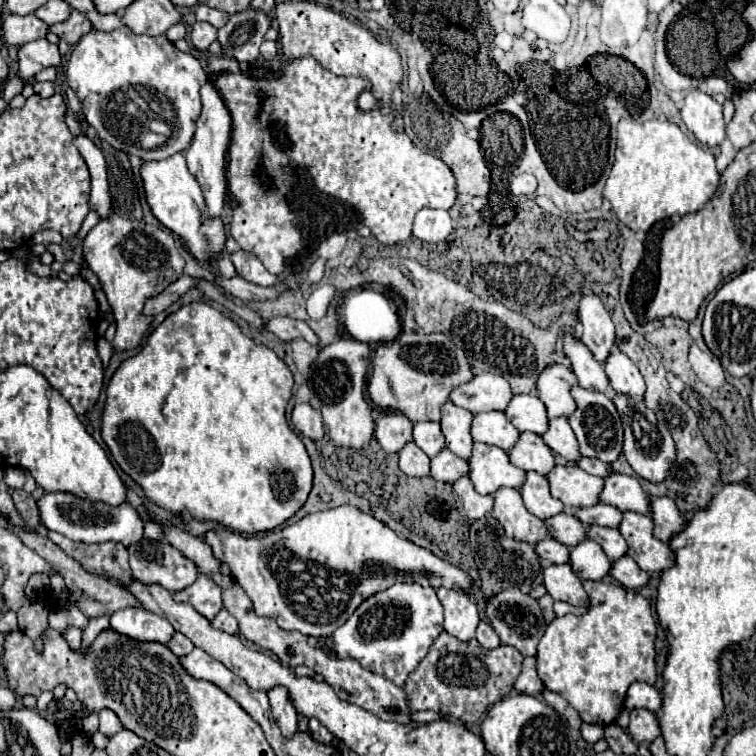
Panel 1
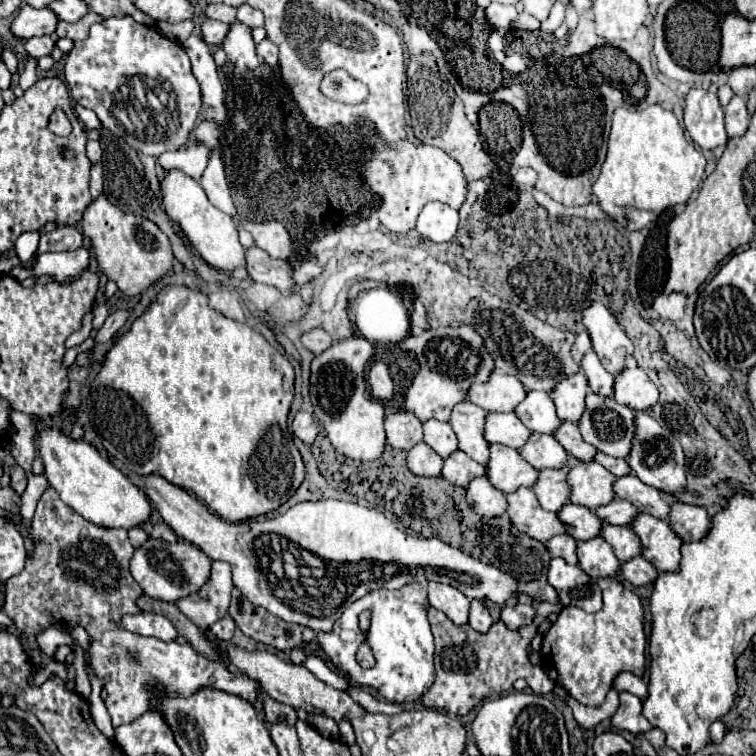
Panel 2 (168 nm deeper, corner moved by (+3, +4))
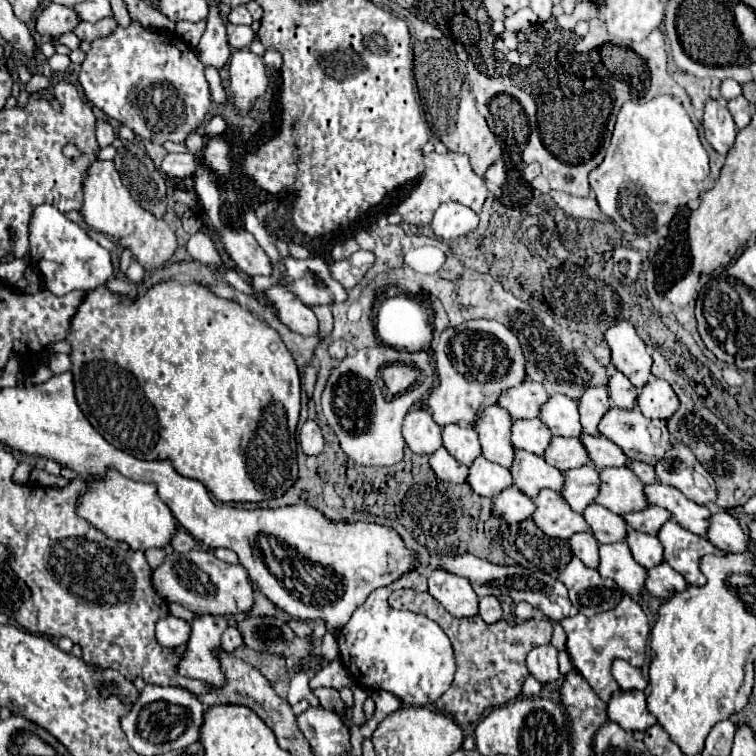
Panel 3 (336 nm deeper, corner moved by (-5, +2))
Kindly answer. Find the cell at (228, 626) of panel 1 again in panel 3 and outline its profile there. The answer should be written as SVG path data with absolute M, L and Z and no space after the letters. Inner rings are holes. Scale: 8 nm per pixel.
M228 626L226 632L222 634L222 650L232 654L238 646L242 646L242 634L234 626Z

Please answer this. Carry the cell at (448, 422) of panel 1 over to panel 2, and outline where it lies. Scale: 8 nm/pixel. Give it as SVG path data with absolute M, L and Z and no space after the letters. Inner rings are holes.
M468 400L456 404L450 414L450 426L458 438L458 448L480 464L488 462L488 442L484 440L484 416L486 412Z

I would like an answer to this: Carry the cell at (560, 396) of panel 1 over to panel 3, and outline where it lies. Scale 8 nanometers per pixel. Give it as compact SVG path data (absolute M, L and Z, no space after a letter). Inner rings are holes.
M596 386L588 388L582 398L578 400L578 410L580 410L580 422L582 422L582 432L590 436L600 436L598 422L602 416L610 410L610 396L606 386Z

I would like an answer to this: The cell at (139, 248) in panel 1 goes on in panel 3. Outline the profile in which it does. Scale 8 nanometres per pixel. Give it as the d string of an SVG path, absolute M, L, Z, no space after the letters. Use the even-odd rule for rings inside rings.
M94 160L86 168L86 176L82 180L82 192L84 192L82 216L92 230L104 232L122 248L132 248L134 258L140 260L140 264L146 270L160 268L164 262L170 260L170 256L176 250L174 232L168 228L168 224L164 220L160 220L152 212L144 210L132 198L130 190L122 184L122 178L112 160Z

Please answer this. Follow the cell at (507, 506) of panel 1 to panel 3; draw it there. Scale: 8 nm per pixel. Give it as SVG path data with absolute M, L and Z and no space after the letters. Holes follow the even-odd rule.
M542 490L534 498L534 502L536 502L536 512L532 514L532 518L550 538L568 540L578 532L590 530L584 516L574 512L560 492Z

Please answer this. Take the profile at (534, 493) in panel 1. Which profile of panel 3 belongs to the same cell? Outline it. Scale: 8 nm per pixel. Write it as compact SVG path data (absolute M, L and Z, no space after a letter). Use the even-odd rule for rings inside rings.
M594 464L564 472L564 498L576 512L584 512L600 492L600 474Z

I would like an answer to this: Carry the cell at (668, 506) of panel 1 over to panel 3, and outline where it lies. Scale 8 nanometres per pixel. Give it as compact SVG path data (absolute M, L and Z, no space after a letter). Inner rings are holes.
M718 512L710 518L708 540L724 552L746 552L748 550L748 532L740 526L738 518L728 512Z

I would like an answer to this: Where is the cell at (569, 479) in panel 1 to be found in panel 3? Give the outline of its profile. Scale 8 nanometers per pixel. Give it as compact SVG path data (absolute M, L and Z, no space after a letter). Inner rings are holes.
M604 468L600 470L600 494L594 500L596 504L606 506L614 514L640 512L648 506L644 484L628 468Z

